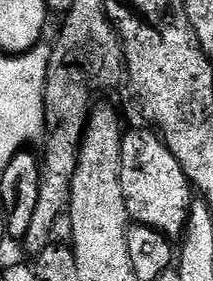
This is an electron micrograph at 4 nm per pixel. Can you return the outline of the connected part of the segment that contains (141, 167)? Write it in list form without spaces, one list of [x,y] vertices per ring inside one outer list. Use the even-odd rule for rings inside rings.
[[[137,126],[125,133],[120,146],[120,186],[124,190],[124,202],[131,221],[143,224],[160,234],[171,238],[178,238],[185,233],[188,209],[192,203],[192,189],[184,170],[180,170],[180,162],[164,146],[164,142],[158,137],[157,132],[145,127]]]

